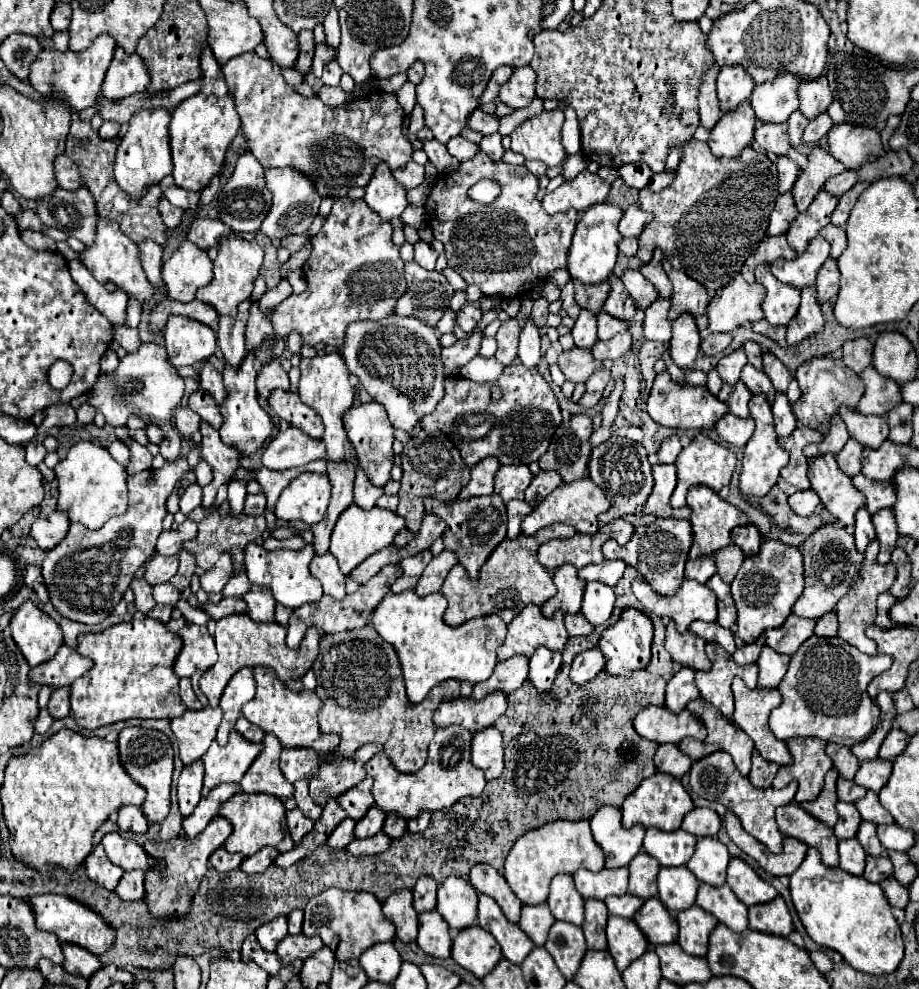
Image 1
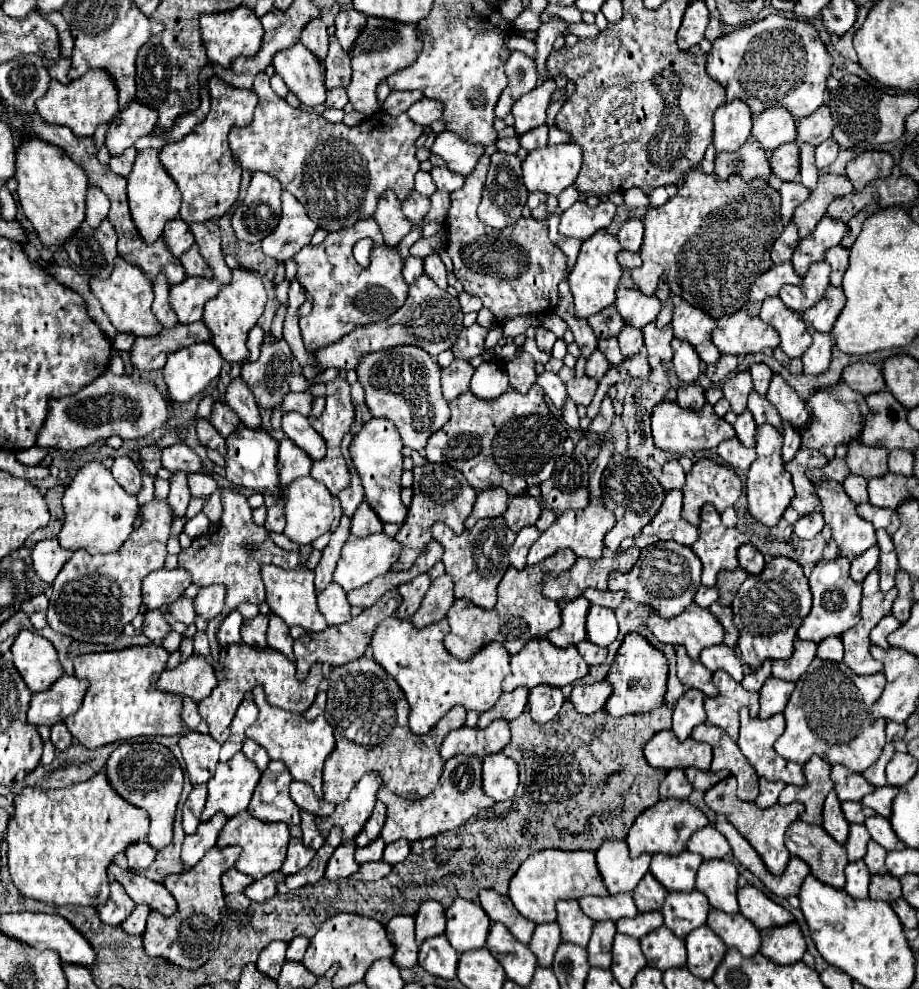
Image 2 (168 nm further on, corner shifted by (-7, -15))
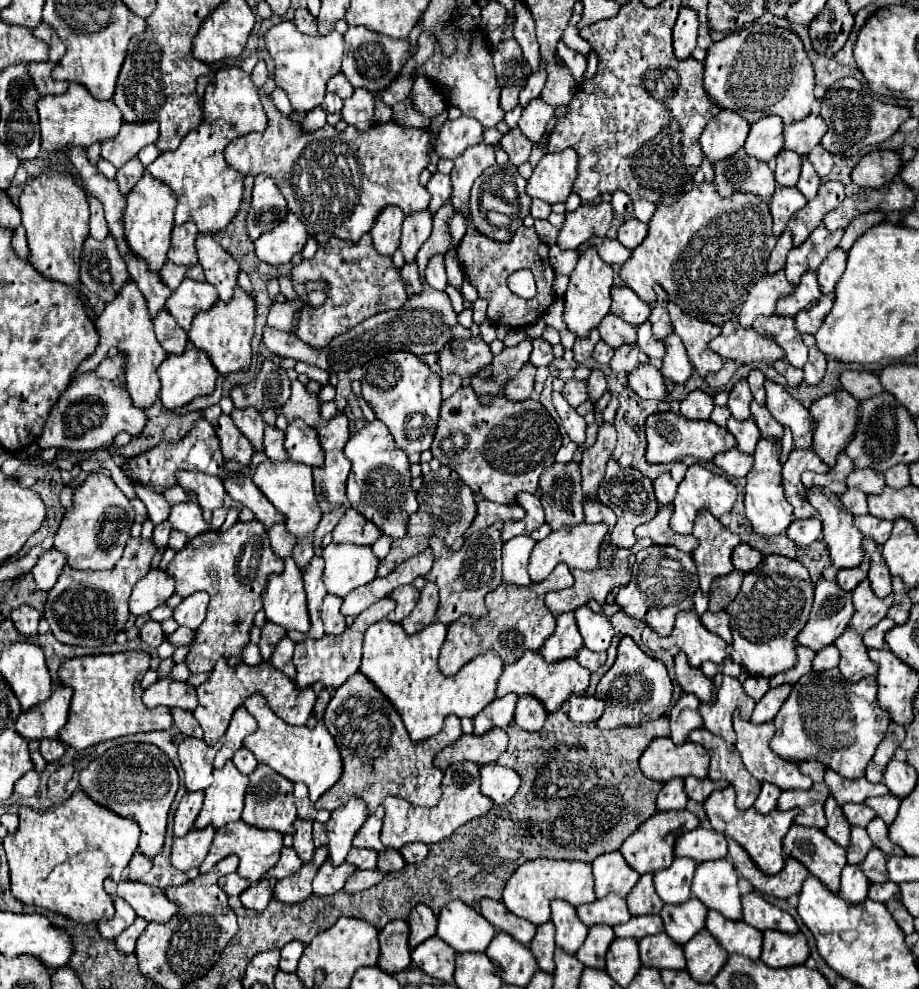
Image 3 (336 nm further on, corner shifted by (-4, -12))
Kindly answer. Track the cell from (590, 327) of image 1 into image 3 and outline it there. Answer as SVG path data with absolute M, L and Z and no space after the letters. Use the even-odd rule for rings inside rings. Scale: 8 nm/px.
M593 370L591 376L589 376L589 380L587 380L587 386L589 386L589 400L595 404L607 392L605 374L601 370Z

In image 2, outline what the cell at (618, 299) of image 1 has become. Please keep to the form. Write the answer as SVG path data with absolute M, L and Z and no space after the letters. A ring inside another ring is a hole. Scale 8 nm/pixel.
M628 323L622 327L622 331L618 333L616 339L620 341L620 349L622 349L622 355L624 357L630 357L630 355L638 353L640 347L644 345L642 331L636 329L636 327L632 327L632 325L628 325Z

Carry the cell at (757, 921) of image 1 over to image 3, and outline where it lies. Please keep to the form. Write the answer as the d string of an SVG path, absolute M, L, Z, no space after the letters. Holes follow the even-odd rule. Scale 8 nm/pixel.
M763 932L763 954L761 960L771 968L789 968L799 966L809 958L807 938L797 932L793 936L783 932Z

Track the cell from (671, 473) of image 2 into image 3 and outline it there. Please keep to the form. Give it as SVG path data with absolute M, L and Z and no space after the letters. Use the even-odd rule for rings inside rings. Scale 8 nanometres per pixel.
M661 474L655 482L653 482L653 490L655 490L655 498L659 504L671 504L677 492L677 482L669 476L669 474Z

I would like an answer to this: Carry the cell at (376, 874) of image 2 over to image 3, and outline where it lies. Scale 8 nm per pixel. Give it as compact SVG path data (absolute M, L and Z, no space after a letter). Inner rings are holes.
M355 870L355 874L345 882L345 890L347 892L359 892L359 890L367 890L375 884L379 884L379 880L385 874L381 870Z

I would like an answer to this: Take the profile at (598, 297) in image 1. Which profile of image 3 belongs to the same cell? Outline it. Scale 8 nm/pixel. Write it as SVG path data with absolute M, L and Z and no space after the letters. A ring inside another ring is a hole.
M607 314L597 330L601 334L601 340L605 340L611 348L619 348L623 344L637 344L635 328L631 324L625 324L625 320L621 320L619 316Z

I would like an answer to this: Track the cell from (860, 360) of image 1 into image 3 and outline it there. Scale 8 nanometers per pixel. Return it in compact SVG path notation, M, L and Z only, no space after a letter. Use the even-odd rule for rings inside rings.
M855 370L843 372L841 374L841 386L853 398L857 398L859 402L869 400L869 398L883 392L883 386L881 386L879 378L875 374L871 374L871 372L855 372Z

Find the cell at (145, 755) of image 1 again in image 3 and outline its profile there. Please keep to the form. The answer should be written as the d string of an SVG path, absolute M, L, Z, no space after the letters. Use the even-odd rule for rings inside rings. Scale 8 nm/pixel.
M121 744L103 756L95 758L79 774L79 788L99 806L109 808L117 816L131 818L141 828L139 852L153 858L161 852L165 840L165 826L171 802L179 788L179 778L173 762L153 744Z

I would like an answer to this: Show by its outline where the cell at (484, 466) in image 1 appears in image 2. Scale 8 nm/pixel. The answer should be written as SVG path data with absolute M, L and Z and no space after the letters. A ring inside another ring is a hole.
M490 487L488 491L480 491L474 503L470 517L466 519L466 527L472 527L478 519L484 517L500 517L508 507L508 493L500 487Z

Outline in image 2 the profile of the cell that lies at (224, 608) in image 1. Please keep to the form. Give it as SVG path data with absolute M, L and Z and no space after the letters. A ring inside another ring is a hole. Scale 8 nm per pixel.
M262 613L256 615L254 619L246 619L242 623L242 641L252 647L266 647L266 627L268 617Z

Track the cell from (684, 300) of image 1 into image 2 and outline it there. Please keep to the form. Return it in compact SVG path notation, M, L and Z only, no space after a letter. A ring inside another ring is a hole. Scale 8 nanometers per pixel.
M672 293L674 303L674 337L688 341L700 355L704 363L716 363L720 357L720 351L714 347L710 333L716 327L716 321L704 313L702 309L686 303L682 297Z

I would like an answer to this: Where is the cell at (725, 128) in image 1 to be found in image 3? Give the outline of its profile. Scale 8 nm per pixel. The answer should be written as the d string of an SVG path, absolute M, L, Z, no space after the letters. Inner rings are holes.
M741 148L729 160L715 164L713 180L721 198L729 198L733 192L749 192L763 200L771 200L775 192L775 178L767 164L757 164L751 156L745 156Z

